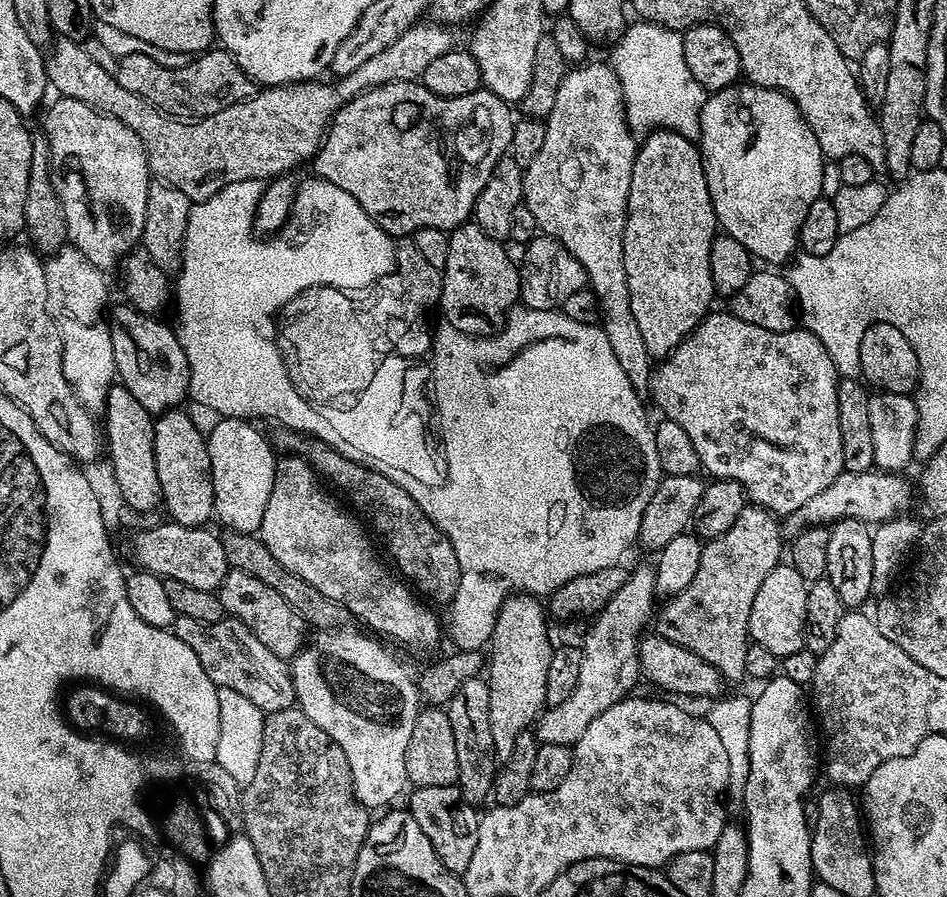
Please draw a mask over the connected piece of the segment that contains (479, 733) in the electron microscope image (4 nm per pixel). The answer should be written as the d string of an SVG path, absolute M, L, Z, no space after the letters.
M484 678L467 680L448 700L446 711L450 718L450 730L454 730L454 747L458 750L458 787L465 800L473 806L480 806L484 799L491 797L496 783L498 761L494 750L494 738L490 735L490 694L488 681Z

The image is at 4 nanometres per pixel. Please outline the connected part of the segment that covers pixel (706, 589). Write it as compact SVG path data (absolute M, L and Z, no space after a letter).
M746 506L742 510L742 514L738 514L738 522L734 522L734 526L730 526L730 530L726 530L726 534L722 534L718 538L707 541L702 547L702 558L698 562L698 571L694 574L694 582L690 582L690 586L686 586L686 590L682 590L677 596L667 597L664 609L661 607L658 612L658 620L660 616L659 635L665 636L670 642L674 642L678 646L686 646L686 650L690 650L694 654L698 654L698 658L702 658L706 662L710 662L710 666L714 666L720 671L721 677L725 681L745 679L744 671L746 670L746 650L750 643L748 635L748 623L750 622L750 606L754 606L754 594L758 594L758 586L762 586L762 582L766 578L766 574L770 574L770 570L774 570L777 564L781 563L782 556L780 551L786 548L786 540L782 535L782 524L773 513L767 512L759 506Z

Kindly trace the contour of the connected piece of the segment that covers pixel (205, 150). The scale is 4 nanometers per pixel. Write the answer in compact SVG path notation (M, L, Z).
M417 22L413 24L402 38L390 42L378 54L374 54L358 70L350 70L350 74L333 79L333 84L320 84L324 82L301 82L298 84L281 84L279 86L264 86L259 90L253 91L248 99L238 102L234 106L226 106L226 110L218 110L218 114L201 116L189 122L184 118L169 118L160 109L155 108L150 101L143 100L138 94L130 94L130 90L122 90L118 86L113 73L102 70L90 54L86 54L83 43L66 40L63 38L55 41L50 55L46 60L48 69L48 83L53 89L57 88L57 93L66 98L78 98L78 102L86 102L94 110L98 110L107 116L118 118L138 138L142 138L142 146L148 155L149 173L157 181L174 186L186 194L186 198L193 202L205 200L218 190L230 186L234 182L243 180L262 180L271 181L271 176L280 176L283 172L291 170L295 164L304 164L315 157L320 148L320 143L324 141L324 134L328 131L328 126L336 116L336 111L346 102L350 102L354 97L368 92L371 88L377 88L380 84L390 82L406 82L407 80L419 81L420 76L438 58L438 54L446 54L454 46L452 40L453 29L437 22Z

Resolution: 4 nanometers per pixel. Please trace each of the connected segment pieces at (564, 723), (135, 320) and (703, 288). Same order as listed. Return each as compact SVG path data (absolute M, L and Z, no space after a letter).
M651 563L640 564L636 569L633 567L629 571L625 585L605 602L603 609L595 613L592 621L596 621L589 626L588 633L584 636L584 641L582 641L584 657L582 666L578 670L578 686L574 690L574 694L570 694L570 698L566 698L566 702L558 702L545 707L544 711L540 713L534 725L536 738L540 744L575 745L576 740L582 738L582 734L586 734L586 726L590 726L590 722L594 722L594 718L598 718L598 714L602 714L602 710L610 710L610 706L625 699L635 689L632 687L636 683L641 683L640 637L647 629L644 627L647 626L648 619L651 616L653 619L654 609L657 607L656 600L658 601L655 567Z
M120 302L110 312L114 362L119 383L123 384L146 410L153 414L179 409L188 396L190 370L180 340L155 315L139 312L127 302Z
M653 130L647 133L639 141L636 157L634 158L634 170L630 174L628 213L626 214L626 226L624 227L624 265L626 266L626 278L630 286L630 310L634 310L634 319L638 322L638 330L642 334L642 339L646 341L646 350L653 358L663 358L671 354L702 323L704 317L708 315L713 307L714 289L710 278L710 246L717 234L716 215L714 214L714 206L710 202L710 190L706 186L706 174L704 173L704 163L700 157L699 147L693 141L682 138L682 134L677 132Z

